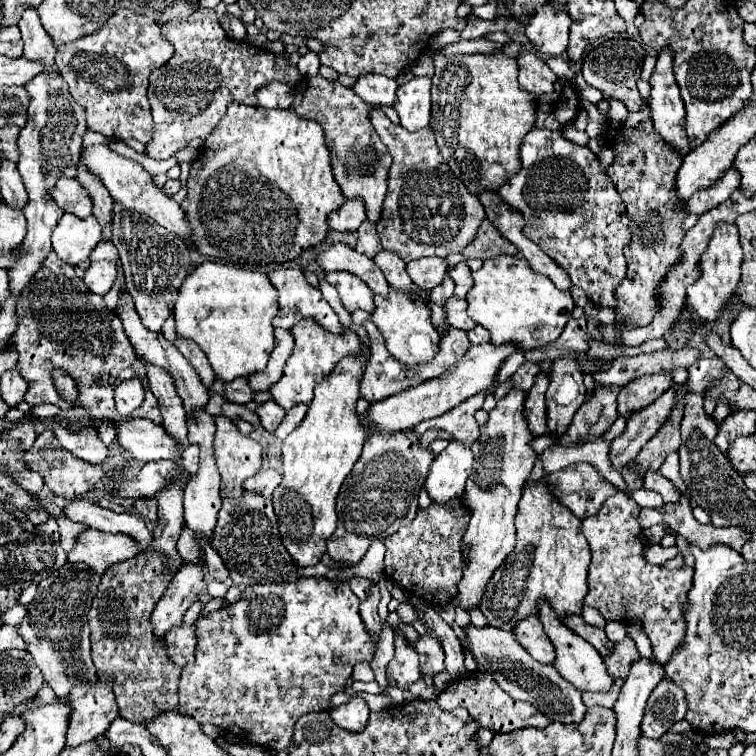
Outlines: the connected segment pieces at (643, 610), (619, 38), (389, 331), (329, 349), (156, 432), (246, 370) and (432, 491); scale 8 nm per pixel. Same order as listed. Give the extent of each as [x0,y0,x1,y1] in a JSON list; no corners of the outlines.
[[583,491,693,663],[581,35,645,111],[371,291,439,367],[269,319,361,409],[115,419,181,463],[173,261,277,383],[425,441,473,503]]

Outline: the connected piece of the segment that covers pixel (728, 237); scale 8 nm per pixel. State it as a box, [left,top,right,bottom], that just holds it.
[681,223,743,325]

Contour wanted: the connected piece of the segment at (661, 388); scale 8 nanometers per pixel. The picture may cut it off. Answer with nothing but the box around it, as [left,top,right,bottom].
[617,373,673,419]

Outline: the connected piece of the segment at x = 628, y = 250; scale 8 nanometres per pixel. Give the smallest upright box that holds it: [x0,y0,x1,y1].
[603,119,687,327]

